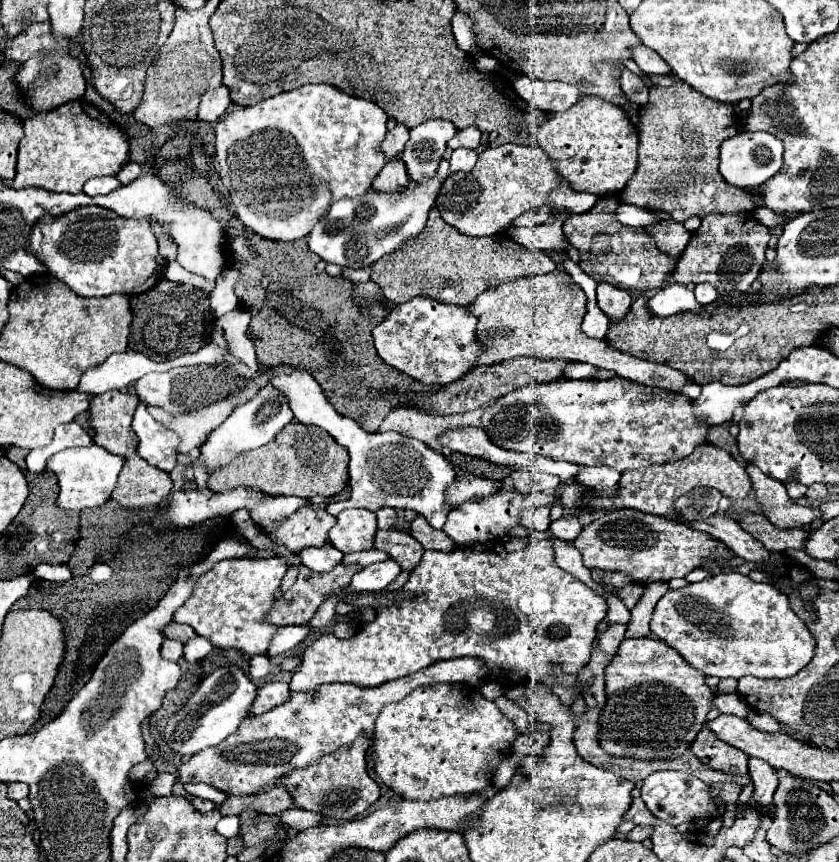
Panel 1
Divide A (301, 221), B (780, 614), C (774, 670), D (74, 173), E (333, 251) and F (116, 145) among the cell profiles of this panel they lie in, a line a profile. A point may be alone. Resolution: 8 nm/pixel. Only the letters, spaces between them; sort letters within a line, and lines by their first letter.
A
B C
D F
E

